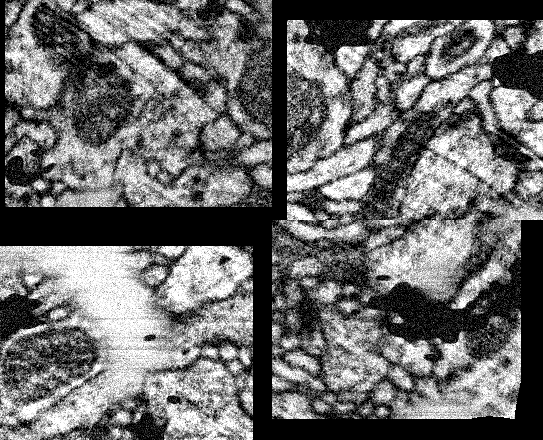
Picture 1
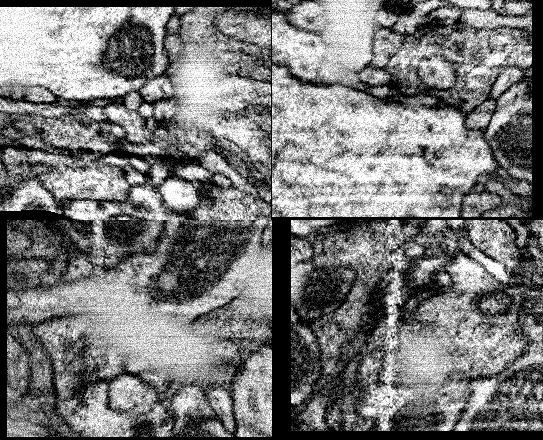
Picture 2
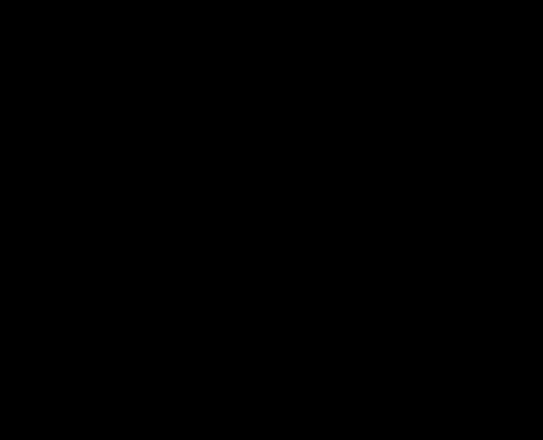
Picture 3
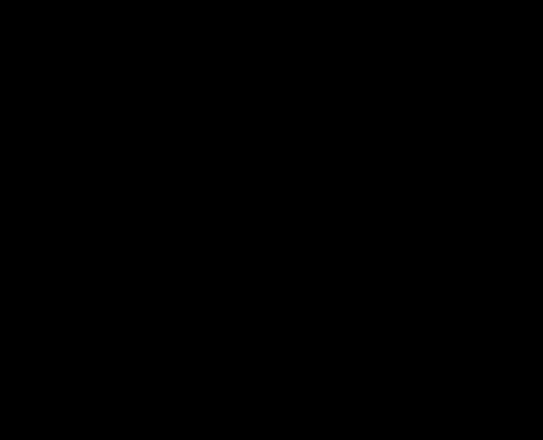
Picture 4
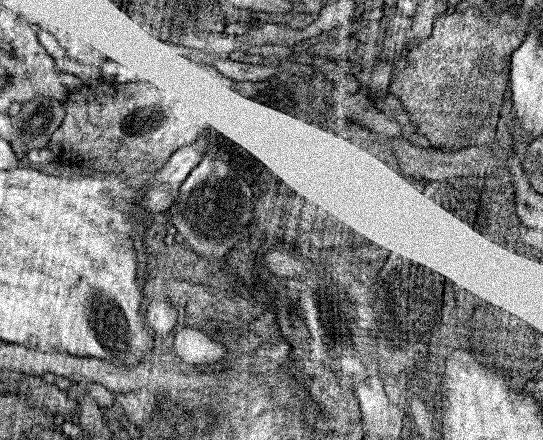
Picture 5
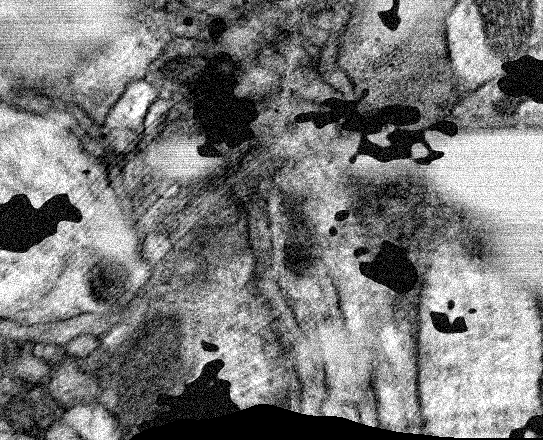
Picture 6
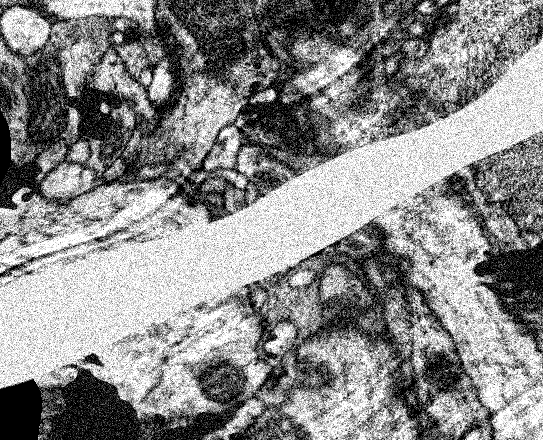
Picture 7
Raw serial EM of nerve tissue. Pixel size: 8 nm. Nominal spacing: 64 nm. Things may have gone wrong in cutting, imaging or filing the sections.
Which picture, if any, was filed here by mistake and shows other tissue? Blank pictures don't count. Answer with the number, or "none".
1

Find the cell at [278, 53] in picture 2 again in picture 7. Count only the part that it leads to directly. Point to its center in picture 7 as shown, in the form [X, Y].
[67, 183]

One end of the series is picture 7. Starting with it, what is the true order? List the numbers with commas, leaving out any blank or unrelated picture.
7, 6, 5, 2

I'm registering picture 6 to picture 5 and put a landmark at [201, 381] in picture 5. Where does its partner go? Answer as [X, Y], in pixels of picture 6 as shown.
[187, 292]

